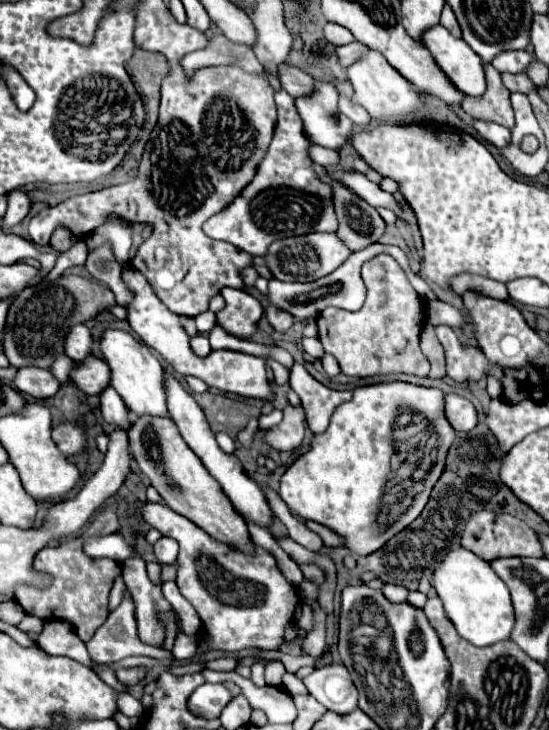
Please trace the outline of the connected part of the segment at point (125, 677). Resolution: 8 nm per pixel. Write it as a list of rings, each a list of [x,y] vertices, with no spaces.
[[[138,667],[118,669],[118,671],[116,671],[116,677],[118,677],[118,681],[122,681],[122,683],[130,689],[130,687],[138,685],[138,683],[144,679],[144,671],[142,671],[142,669],[138,669]]]

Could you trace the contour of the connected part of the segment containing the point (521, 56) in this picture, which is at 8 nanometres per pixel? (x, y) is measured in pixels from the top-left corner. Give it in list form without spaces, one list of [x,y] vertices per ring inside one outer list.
[[[514,51],[514,53],[500,53],[494,61],[492,67],[496,71],[506,71],[506,73],[524,73],[530,65],[532,57],[528,51]]]

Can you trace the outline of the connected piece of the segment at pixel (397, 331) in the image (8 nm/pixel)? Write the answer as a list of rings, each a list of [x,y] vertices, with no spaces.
[[[376,255],[362,265],[362,279],[366,285],[366,301],[360,311],[346,311],[328,307],[320,313],[318,339],[326,353],[332,353],[344,375],[360,377],[360,351],[376,351],[376,373],[414,373],[428,375],[430,363],[420,351],[420,333],[426,323],[426,303],[408,281],[406,271],[392,255]]]

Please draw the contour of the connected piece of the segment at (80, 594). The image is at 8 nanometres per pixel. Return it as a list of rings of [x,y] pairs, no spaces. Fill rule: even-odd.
[[[98,515],[90,527],[80,537],[70,537],[62,541],[58,547],[42,549],[34,559],[34,569],[46,571],[54,577],[52,587],[44,591],[16,591],[16,601],[24,607],[28,615],[36,615],[40,619],[68,619],[72,621],[76,635],[86,643],[94,631],[108,617],[108,595],[114,583],[114,577],[120,573],[120,565],[112,559],[92,559],[84,553],[84,541],[88,537],[104,537],[118,531],[116,517]]]

